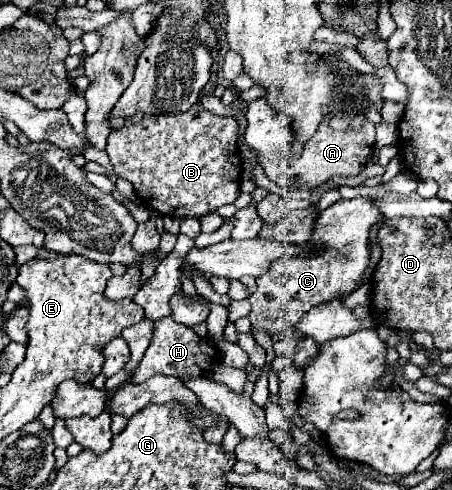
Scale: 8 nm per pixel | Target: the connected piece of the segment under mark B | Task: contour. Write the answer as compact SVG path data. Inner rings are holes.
M200 104L178 116L140 120L128 132L112 132L108 158L118 178L130 180L138 200L164 216L202 218L224 204L234 204L240 194L242 158L236 144L238 122L214 116Z

